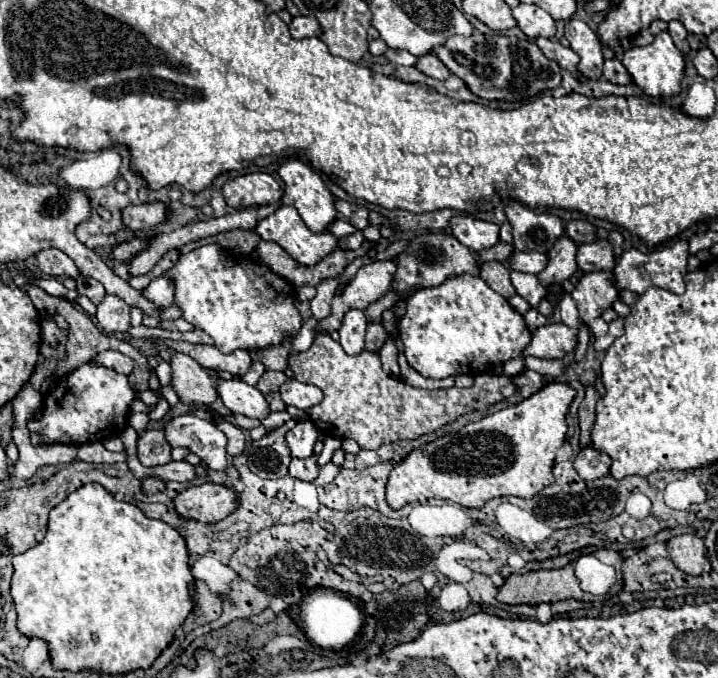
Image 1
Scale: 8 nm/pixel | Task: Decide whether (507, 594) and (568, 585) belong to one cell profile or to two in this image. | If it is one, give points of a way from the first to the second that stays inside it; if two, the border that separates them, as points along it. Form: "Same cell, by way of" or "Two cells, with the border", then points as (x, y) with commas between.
Same cell, by way of (537, 588)

